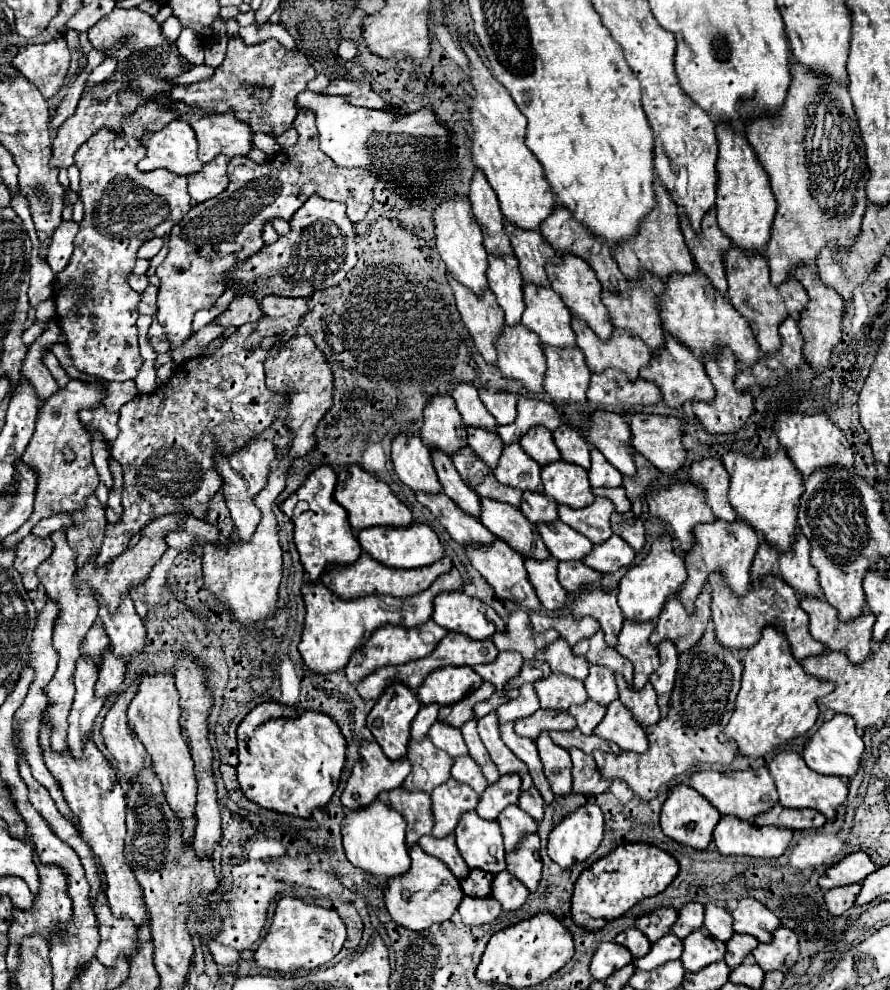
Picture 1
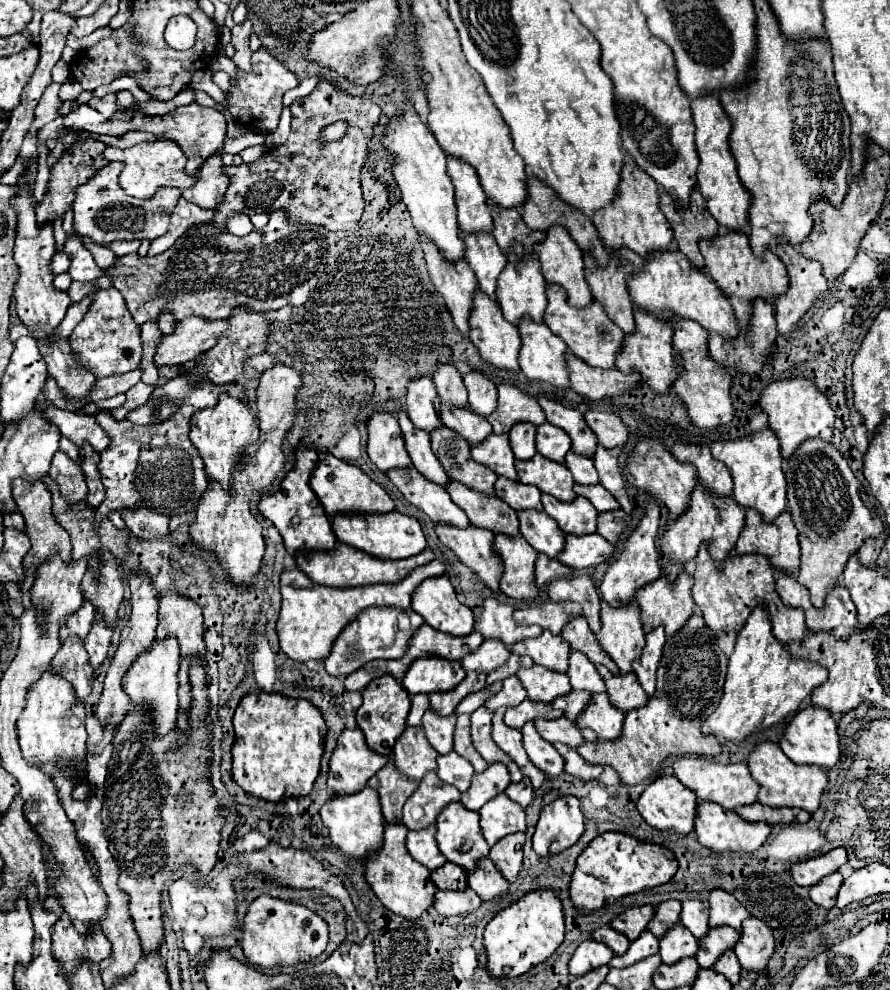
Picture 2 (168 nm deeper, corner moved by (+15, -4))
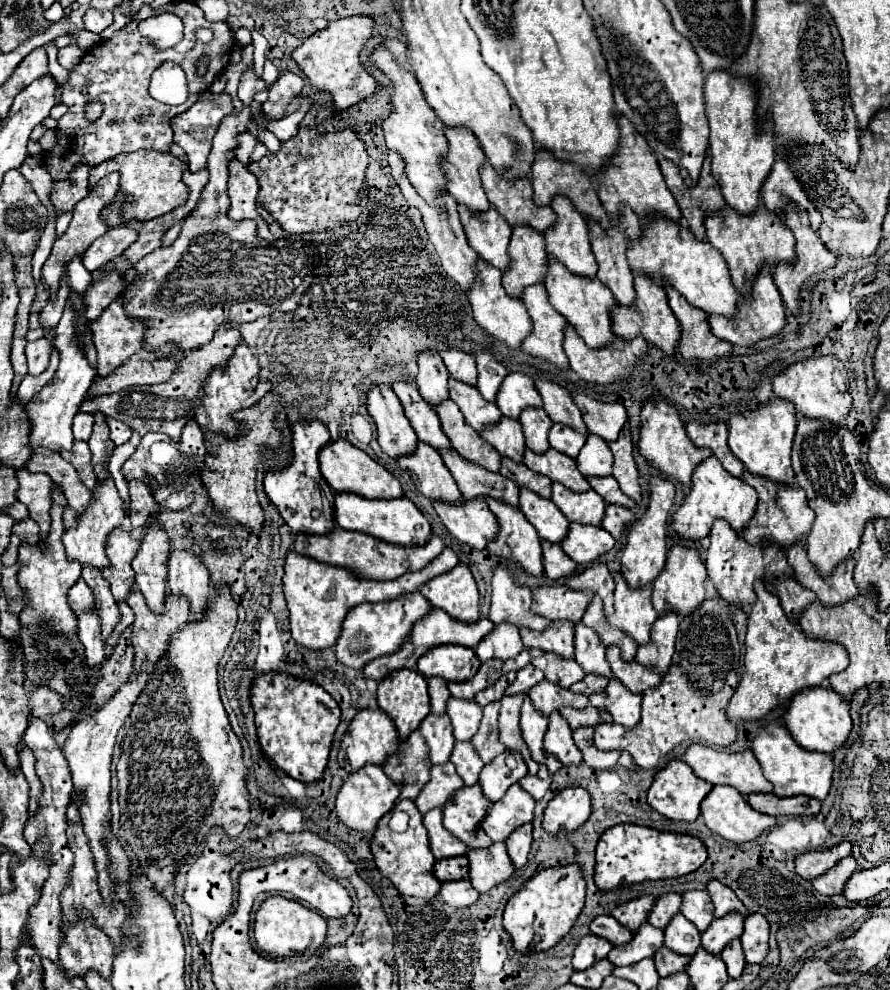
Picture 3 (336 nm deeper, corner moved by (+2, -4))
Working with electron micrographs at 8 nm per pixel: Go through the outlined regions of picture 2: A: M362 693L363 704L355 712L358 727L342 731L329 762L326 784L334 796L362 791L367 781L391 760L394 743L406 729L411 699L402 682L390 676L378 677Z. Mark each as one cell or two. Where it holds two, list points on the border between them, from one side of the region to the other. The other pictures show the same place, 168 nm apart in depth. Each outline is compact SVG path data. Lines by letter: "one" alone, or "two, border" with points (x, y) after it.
A: two, border (357, 727), (360, 729), (364, 741), (372, 750), (378, 754), (390, 757)

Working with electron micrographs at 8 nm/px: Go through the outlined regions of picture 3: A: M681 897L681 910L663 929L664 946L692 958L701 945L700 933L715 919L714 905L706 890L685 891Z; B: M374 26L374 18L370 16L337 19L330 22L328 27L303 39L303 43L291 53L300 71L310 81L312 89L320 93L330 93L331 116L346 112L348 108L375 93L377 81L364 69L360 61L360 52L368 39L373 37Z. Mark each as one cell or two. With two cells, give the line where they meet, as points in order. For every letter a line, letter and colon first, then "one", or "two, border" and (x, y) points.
A: two, border (679, 913), (690, 922), (700, 932)
B: one

